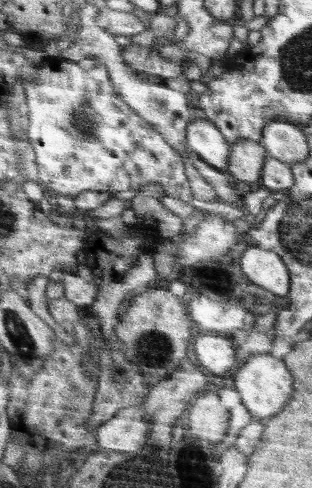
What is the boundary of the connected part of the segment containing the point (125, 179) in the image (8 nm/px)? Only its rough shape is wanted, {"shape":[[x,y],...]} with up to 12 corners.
{"shape":[[50,60],[26,132],[54,195],[160,184],[196,200],[190,160],[111,69]]}

